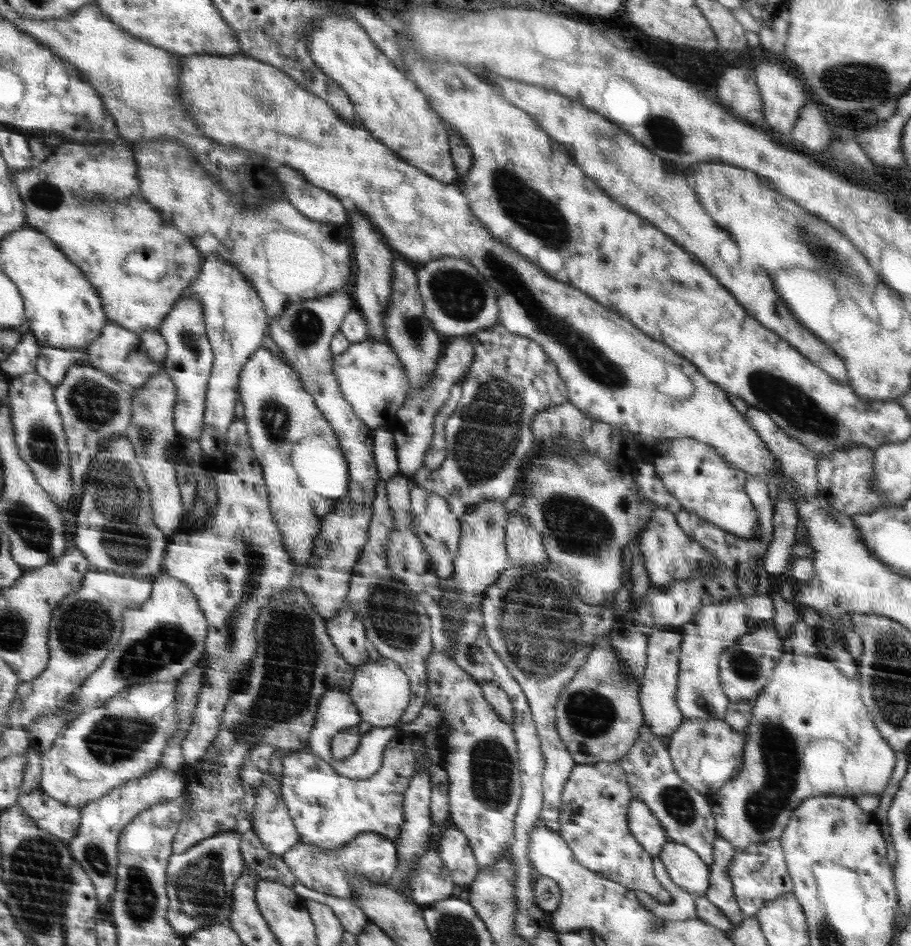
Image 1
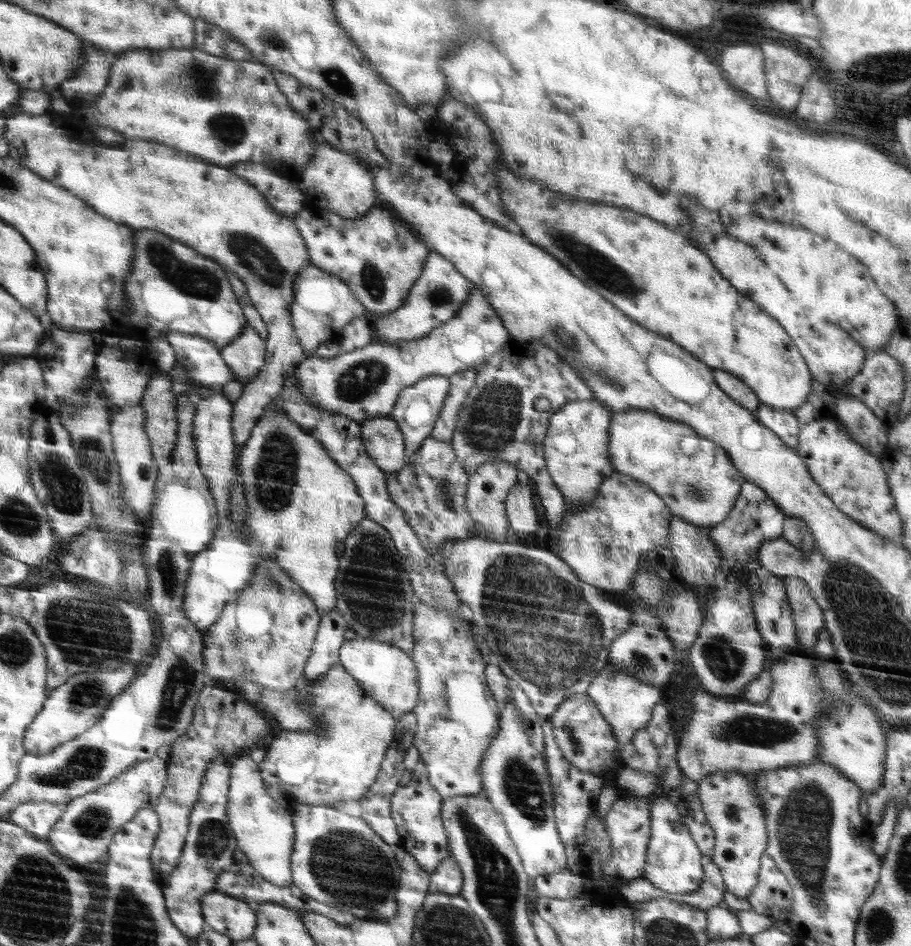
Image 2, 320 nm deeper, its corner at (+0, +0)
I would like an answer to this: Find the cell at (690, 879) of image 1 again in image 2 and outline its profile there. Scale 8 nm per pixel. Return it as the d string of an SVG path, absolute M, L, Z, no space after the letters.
M652 793L649 804L650 836L647 844L644 877L648 878L656 888L672 894L687 893L699 888L706 873L703 870L705 857L690 838L688 828L682 822L675 804L660 793Z

